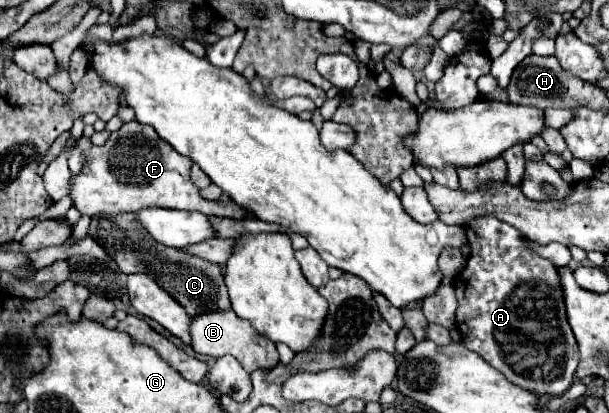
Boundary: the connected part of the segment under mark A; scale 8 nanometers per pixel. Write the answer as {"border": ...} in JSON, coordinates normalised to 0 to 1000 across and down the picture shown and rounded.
{"border":[[[787,523],[770,538],[770,591],[777,600],[755,685],[745,685],[750,719],[750,794],[760,833],[816,891],[842,930],[878,954],[924,954],[938,925],[951,877],[951,847],[938,789],[928,770],[928,736],[921,722],[921,688],[915,683],[911,639],[869,610],[859,571],[836,542],[813,523]]]}

